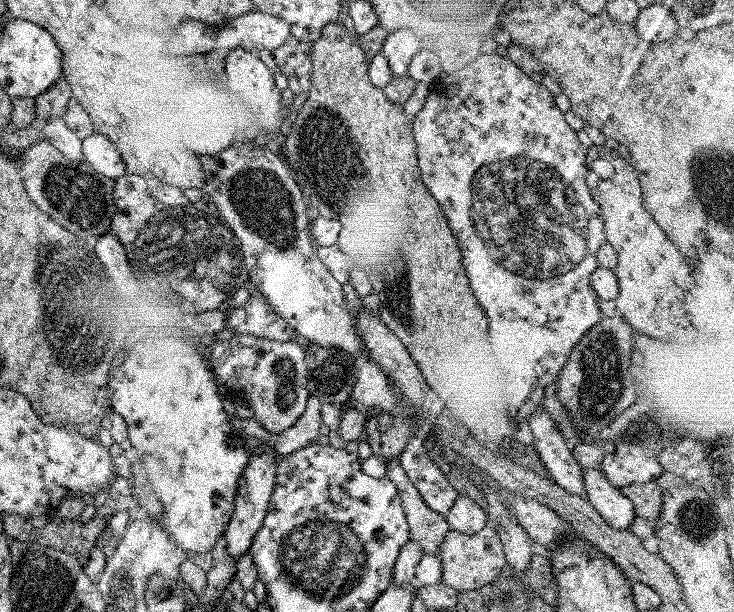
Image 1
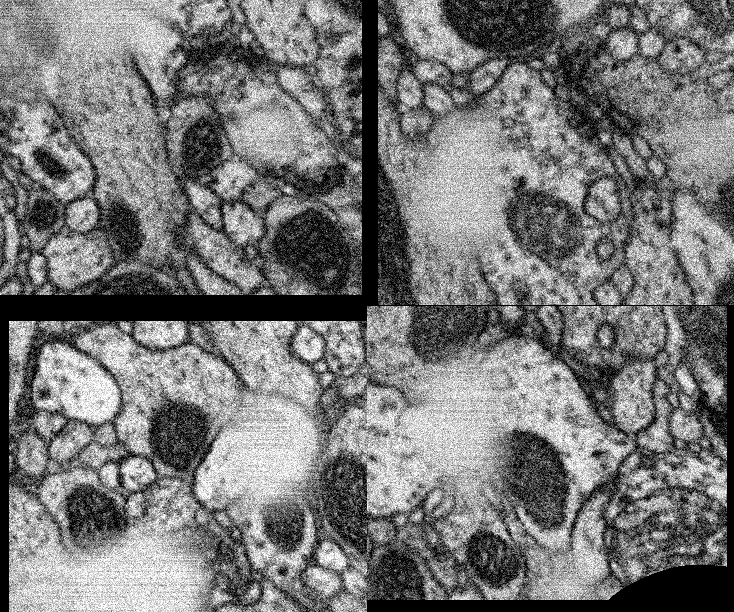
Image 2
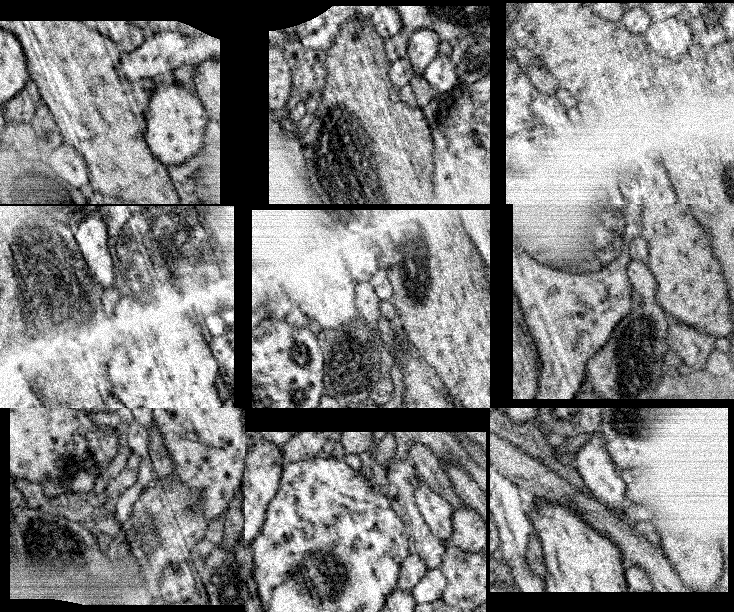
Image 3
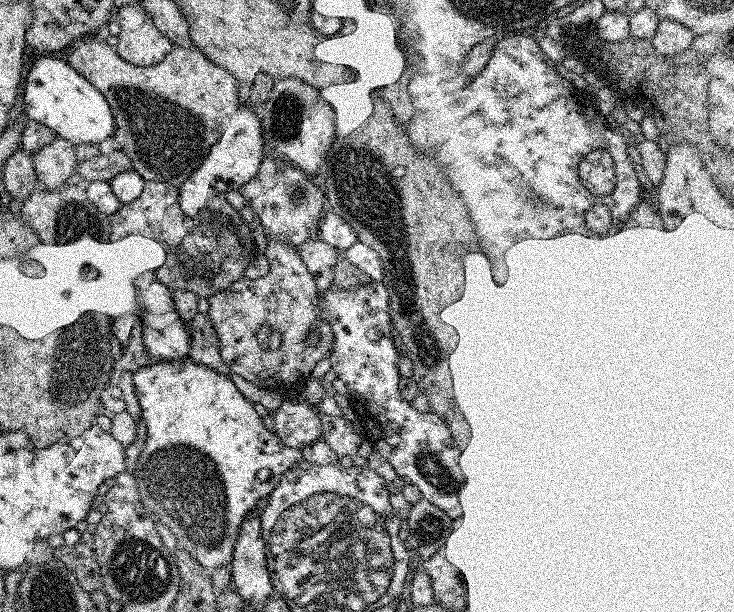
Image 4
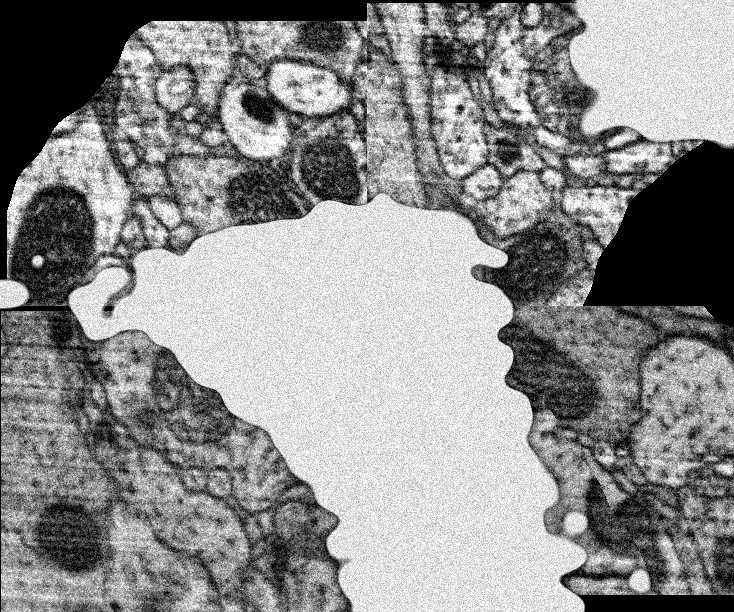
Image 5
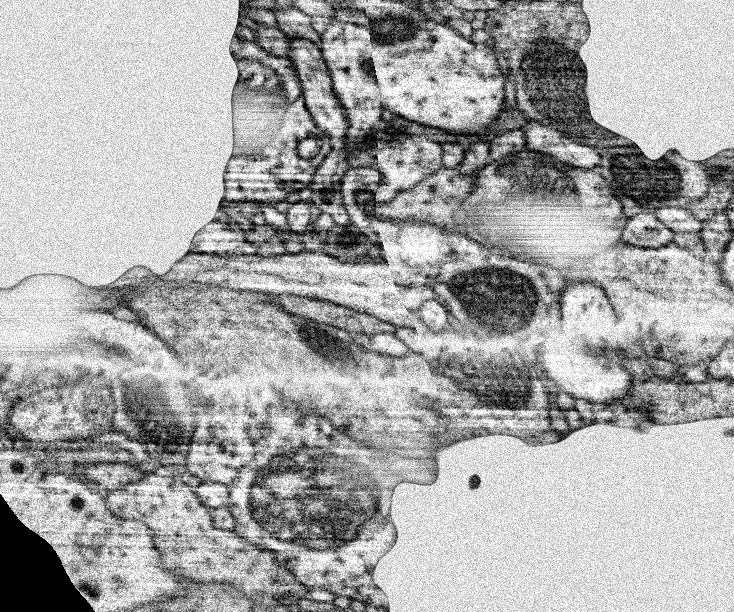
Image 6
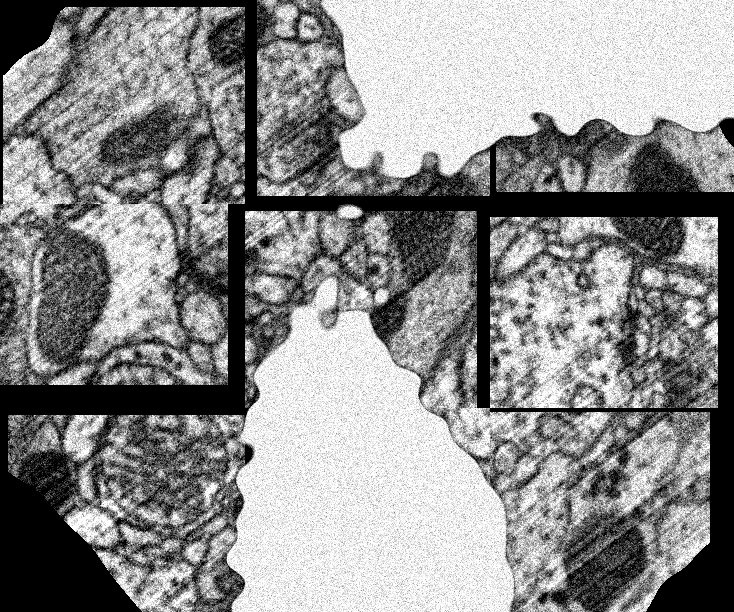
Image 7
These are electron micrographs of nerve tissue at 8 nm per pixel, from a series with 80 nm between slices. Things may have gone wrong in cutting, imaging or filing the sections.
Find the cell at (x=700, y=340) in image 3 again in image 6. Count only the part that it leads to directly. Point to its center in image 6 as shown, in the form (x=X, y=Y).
(x=112, y=476)

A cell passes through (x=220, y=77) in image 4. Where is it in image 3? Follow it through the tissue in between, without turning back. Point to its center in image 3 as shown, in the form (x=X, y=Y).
(x=103, y=117)

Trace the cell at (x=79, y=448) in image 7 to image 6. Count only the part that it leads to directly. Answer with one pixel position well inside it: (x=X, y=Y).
(x=321, y=101)

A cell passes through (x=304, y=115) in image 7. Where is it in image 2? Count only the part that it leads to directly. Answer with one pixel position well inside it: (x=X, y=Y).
(x=168, y=505)

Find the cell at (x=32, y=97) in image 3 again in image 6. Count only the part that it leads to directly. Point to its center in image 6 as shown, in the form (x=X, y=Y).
(x=717, y=233)

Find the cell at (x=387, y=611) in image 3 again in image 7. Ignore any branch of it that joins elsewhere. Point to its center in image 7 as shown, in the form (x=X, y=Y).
(x=88, y=526)

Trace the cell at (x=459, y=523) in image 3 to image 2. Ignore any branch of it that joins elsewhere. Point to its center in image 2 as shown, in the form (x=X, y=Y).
(x=84, y=215)

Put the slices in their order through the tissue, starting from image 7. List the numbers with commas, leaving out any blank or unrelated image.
7, 4, 2, 5, 6, 1, 3

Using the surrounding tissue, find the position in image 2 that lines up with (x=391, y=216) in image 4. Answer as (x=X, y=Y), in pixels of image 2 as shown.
(x=387, y=219)

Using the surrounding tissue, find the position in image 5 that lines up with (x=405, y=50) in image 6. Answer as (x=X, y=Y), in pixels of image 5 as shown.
(x=585, y=493)

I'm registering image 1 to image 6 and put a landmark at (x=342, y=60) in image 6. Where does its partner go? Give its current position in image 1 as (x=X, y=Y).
(x=211, y=525)

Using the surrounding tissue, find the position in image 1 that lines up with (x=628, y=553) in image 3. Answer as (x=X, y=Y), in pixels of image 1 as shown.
(x=632, y=567)

